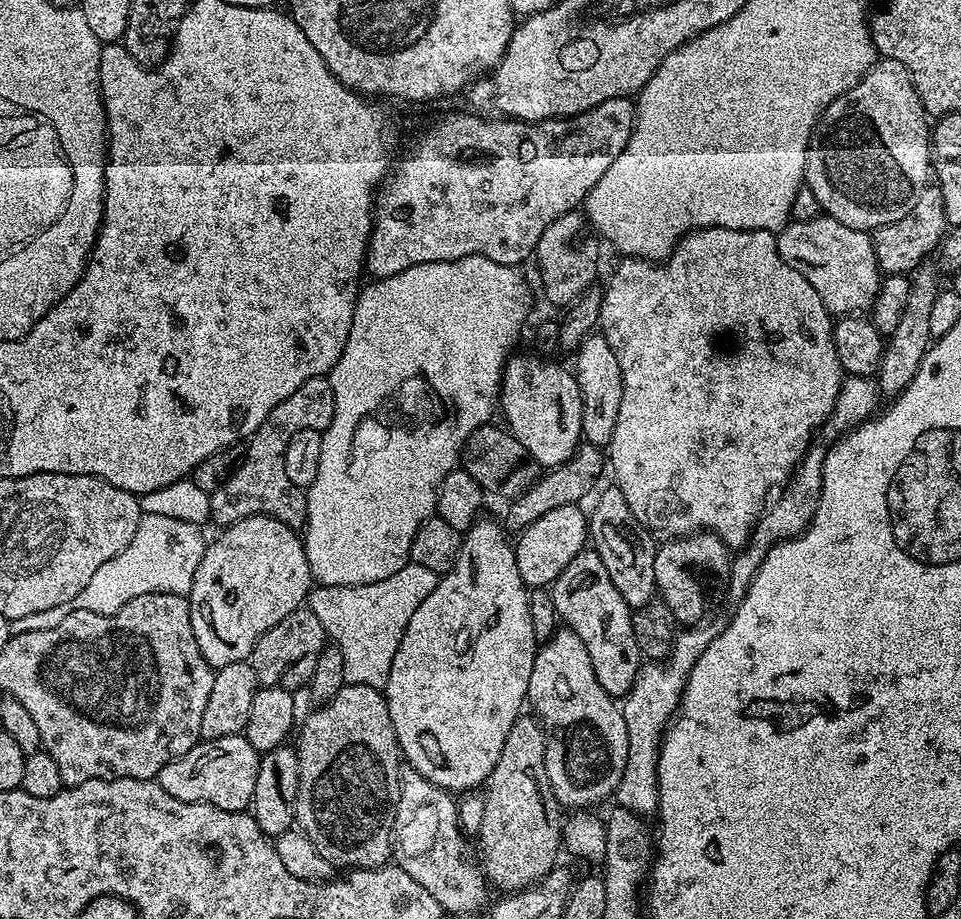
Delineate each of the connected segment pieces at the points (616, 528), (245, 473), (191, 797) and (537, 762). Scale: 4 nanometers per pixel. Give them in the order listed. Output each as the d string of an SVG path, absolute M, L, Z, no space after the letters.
M609 486L596 500L592 512L588 516L588 534L591 547L595 548L598 558L606 566L614 587L622 598L626 598L629 608L635 610L646 606L657 595L654 582L654 554L658 544L653 533L641 526L638 518L626 506L626 498L622 498L619 488Z
M327 376L310 378L310 382L302 382L286 402L278 402L270 414L266 414L266 422L258 426L254 435L246 441L246 451L236 465L232 476L217 492L211 493L208 508L220 526L238 522L247 516L273 516L278 522L297 530L303 529L308 522L308 498L303 488L296 488L286 478L286 466L280 463L280 448L286 448L284 440L290 438L298 430L314 430L323 433L334 418L334 390Z
M243 734L201 740L186 754L182 754L182 758L171 760L160 772L158 783L166 794L174 794L174 798L182 802L213 804L218 806L218 810L243 812L252 803L260 759L261 753L250 746Z
M521 714L514 724L510 728L510 732L506 736L506 741L503 742L502 752L498 756L498 762L494 766L494 770L488 776L487 781L484 786L484 804L483 804L483 816L482 816L482 826L476 833L478 839L480 839L480 848L482 850L482 858L480 857L482 863L482 870L485 874L485 879L495 888L495 886L500 889L498 891L505 892L508 894L519 892L524 888L529 888L533 884L540 882L541 878L548 874L557 865L558 860L558 850L561 851L562 848L562 826L560 823L560 814L558 805L553 798L552 787L549 784L549 779L546 776L546 766L545 766L545 734L544 728L541 727L538 720L533 715Z

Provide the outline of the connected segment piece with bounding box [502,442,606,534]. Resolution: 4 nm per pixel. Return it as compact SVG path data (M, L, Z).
M581 443L576 453L565 464L545 471L523 494L509 503L512 505L505 510L504 516L502 515L503 527L509 533L519 534L526 530L526 526L530 526L530 522L538 522L542 514L547 514L550 510L558 510L558 506L579 505L580 499L595 486L596 479L599 478L603 468L605 471L605 453L590 443Z

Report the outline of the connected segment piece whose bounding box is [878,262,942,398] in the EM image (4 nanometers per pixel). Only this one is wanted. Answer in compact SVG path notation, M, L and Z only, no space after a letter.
M932 262L921 264L915 272L911 273L912 285L906 301L906 310L902 310L902 318L898 321L898 326L887 336L884 356L880 359L878 388L885 397L895 398L902 390L906 390L906 386L910 386L914 374L918 374L922 358L934 343L930 326L930 310L934 306L934 298L938 298L942 290L940 276L942 277L941 269Z

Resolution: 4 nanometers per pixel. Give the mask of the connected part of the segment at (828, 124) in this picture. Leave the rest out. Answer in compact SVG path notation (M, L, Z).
M880 58L853 88L843 92L834 102L830 102L830 106L821 114L820 121L816 124L808 143L806 166L804 167L804 184L810 190L814 190L821 209L838 222L842 222L842 226L850 226L859 232L871 233L890 222L898 222L898 218L902 218L904 215L910 214L910 210L914 210L918 198L922 198L922 190L930 187L930 165L933 160L934 153L930 147L930 120L918 98L918 90L914 86L911 74L906 70L906 66L902 66L902 62Z

